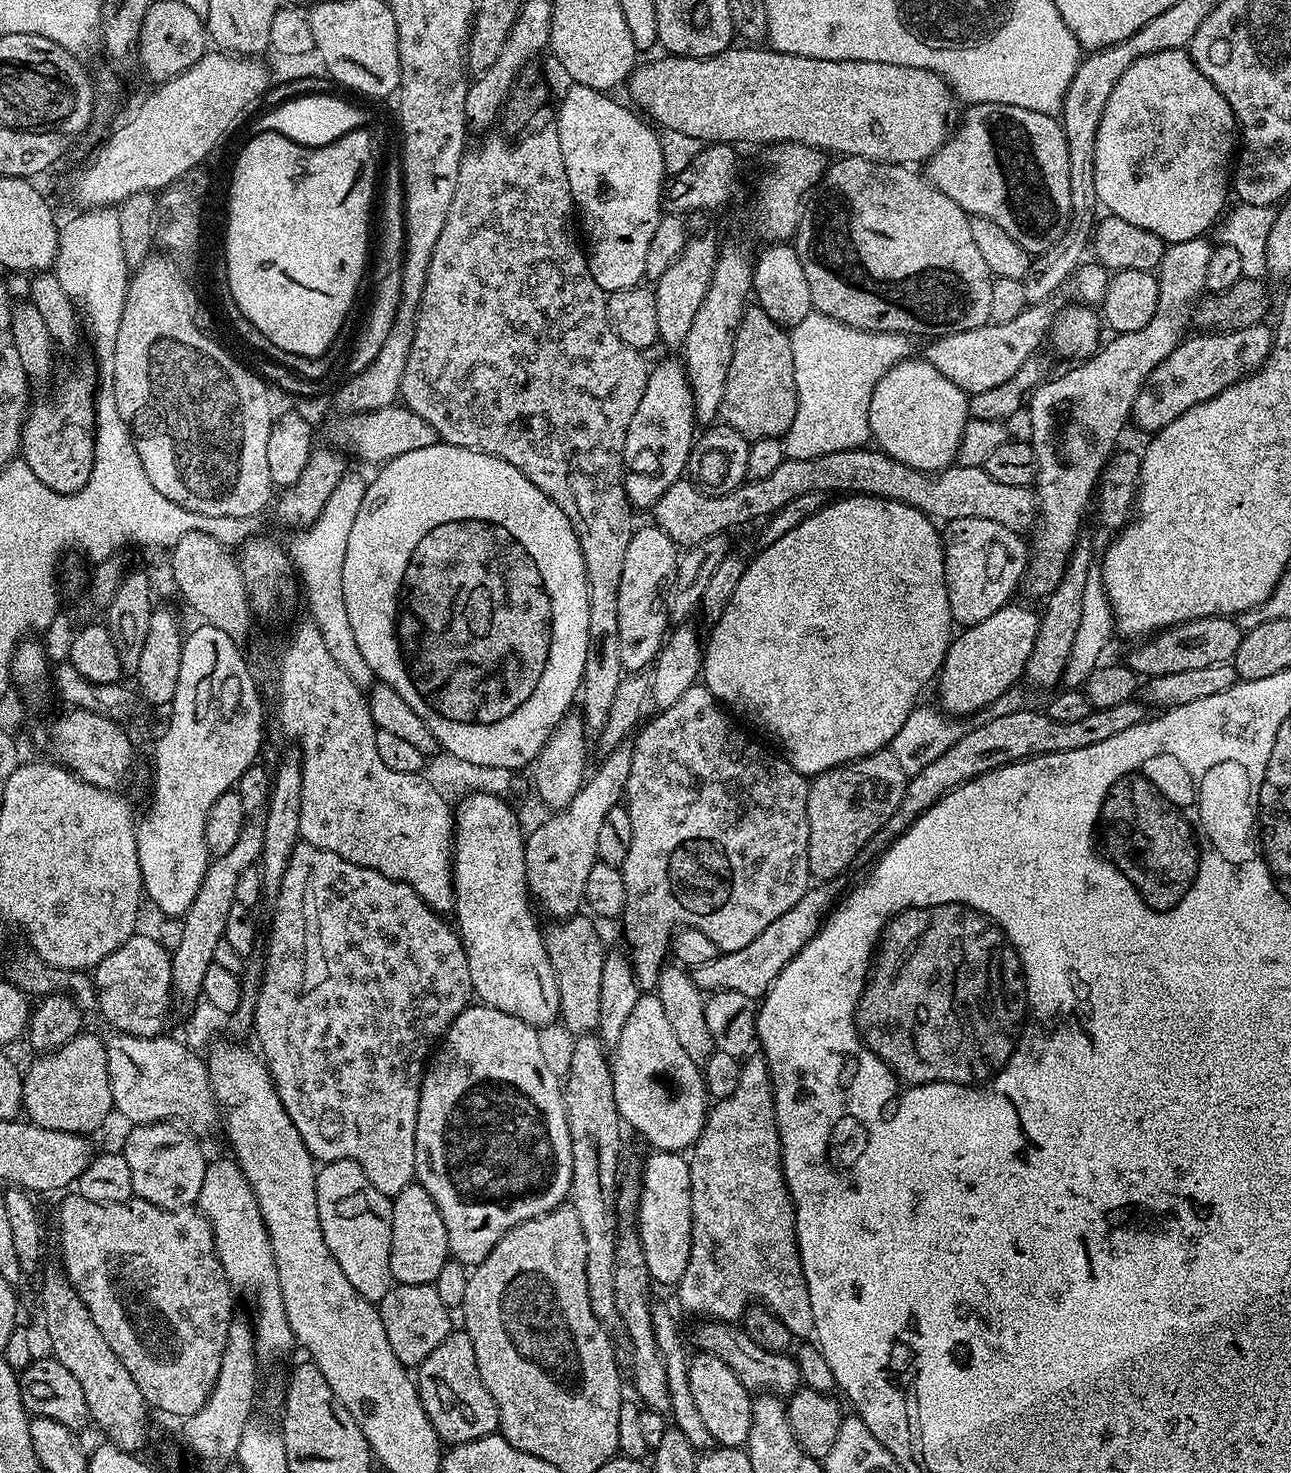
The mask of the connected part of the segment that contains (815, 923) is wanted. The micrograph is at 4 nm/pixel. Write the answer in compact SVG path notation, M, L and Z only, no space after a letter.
M836 882L817 884L820 884L817 888L816 885L809 887L808 892L802 894L802 898L798 898L798 902L794 902L794 906L786 910L786 914L782 914L782 918L770 922L770 926L766 926L766 930L762 930L762 934L758 934L754 942L742 946L742 950L720 952L710 962L700 964L694 970L694 979L700 991L711 994L734 990L738 994L746 994L746 998L755 1001L765 996L773 982L782 974L785 966L800 953L802 946L806 946L806 942L810 942L810 938L814 938L817 930L824 925L829 912L841 895Z

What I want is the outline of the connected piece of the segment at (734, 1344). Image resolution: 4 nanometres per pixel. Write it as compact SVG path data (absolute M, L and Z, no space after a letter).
M700 1322L696 1328L696 1342L700 1352L708 1352L711 1356L722 1358L730 1370L738 1378L743 1388L752 1394L771 1394L787 1398L801 1387L800 1368L791 1355L782 1352L767 1352L762 1350L746 1334L743 1327L736 1322Z

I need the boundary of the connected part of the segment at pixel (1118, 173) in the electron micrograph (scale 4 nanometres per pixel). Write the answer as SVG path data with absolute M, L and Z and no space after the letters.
M1182 48L1146 54L1125 70L1110 90L1110 98L1106 98L1094 154L1097 201L1104 203L1111 215L1158 234L1168 244L1199 240L1212 223L1211 228L1221 219L1228 196L1230 200L1230 169L1237 148L1234 110L1218 86L1198 70L1191 55Z

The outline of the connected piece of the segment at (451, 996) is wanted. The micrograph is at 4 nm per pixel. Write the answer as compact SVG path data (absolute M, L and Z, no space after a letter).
M303 842L297 843L295 850L290 854L282 878L282 888L276 896L274 907L276 909L272 912L272 933L268 936L268 953L264 956L264 977L259 977L258 980L260 989L254 1036L257 1036L262 1048L260 1052L272 1076L276 1093L314 1160L318 1162L355 1160L378 1191L386 1197L394 1198L407 1184L413 1183L416 1174L414 1142L420 1085L426 1071L425 1061L429 1059L438 1041L448 1031L452 1021L469 1007L474 996L464 943L460 941L459 931L449 921L448 925L444 921L447 919L442 918L441 913L434 911L409 884L391 880L374 870L358 866L338 854Z

